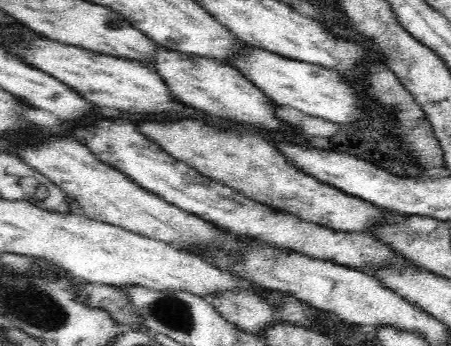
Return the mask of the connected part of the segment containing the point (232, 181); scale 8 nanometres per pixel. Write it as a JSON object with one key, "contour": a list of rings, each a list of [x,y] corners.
{"contour":[[[179,119],[179,121],[145,121],[139,125],[143,135],[159,143],[171,157],[184,161],[198,173],[239,192],[241,195],[261,202],[270,209],[283,211],[323,227],[340,231],[371,234],[373,229],[385,225],[387,217],[404,217],[407,214],[384,210],[359,197],[349,195],[337,186],[318,181],[313,175],[298,169],[285,154],[271,142],[259,135],[246,133],[221,133],[217,127],[209,127],[203,121]]]}

